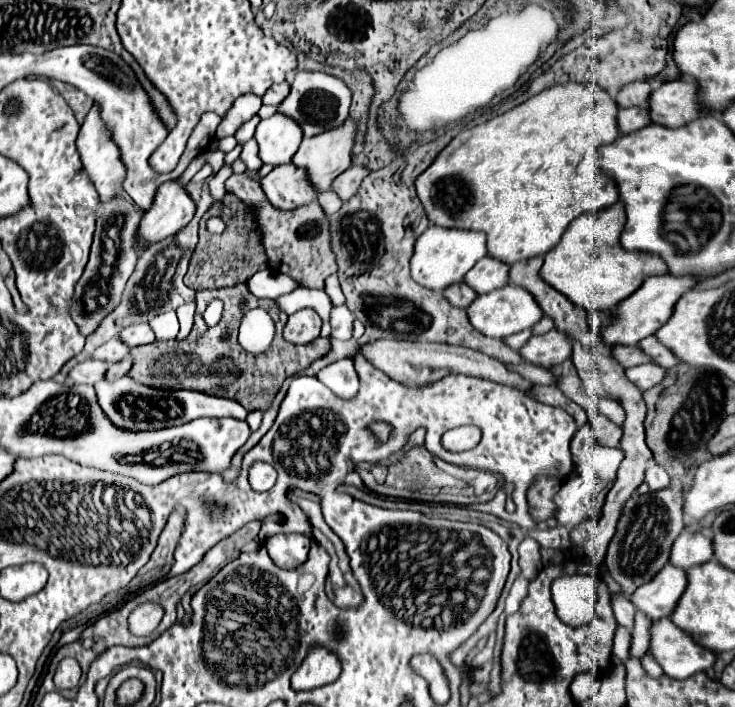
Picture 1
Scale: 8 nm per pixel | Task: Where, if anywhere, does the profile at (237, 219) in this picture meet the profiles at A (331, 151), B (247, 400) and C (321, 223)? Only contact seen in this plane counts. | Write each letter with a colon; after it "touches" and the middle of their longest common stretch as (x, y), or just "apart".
A: apart
B: touches (221, 287)
C: touches (257, 222)

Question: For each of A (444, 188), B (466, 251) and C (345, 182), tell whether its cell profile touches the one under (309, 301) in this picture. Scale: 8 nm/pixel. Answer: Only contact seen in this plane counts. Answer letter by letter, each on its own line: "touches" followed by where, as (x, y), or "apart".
A: apart
B: apart
C: apart

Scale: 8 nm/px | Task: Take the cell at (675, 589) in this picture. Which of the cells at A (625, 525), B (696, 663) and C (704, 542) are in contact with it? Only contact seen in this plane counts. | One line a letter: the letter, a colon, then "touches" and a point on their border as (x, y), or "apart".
A: touches (649, 581)
B: touches (661, 618)
C: touches (677, 566)

